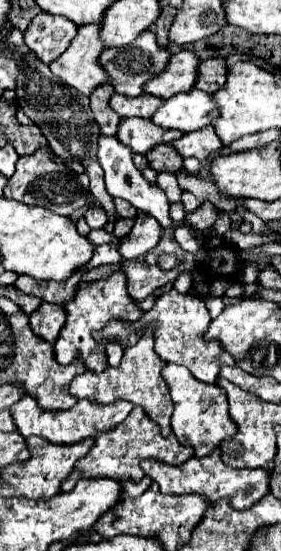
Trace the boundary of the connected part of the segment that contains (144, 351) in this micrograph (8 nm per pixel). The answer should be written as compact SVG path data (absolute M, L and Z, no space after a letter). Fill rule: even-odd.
M144 334L134 346L124 348L124 356L120 366L112 368L108 366L102 374L92 374L92 370L86 370L84 374L78 374L72 384L70 384L70 392L76 398L90 398L102 404L110 404L118 398L130 400L132 404L140 404L146 414L160 424L162 434L170 434L170 414L172 414L172 400L168 394L168 386L162 378L162 368L166 366L166 362L154 352L154 342L152 342L152 334Z

